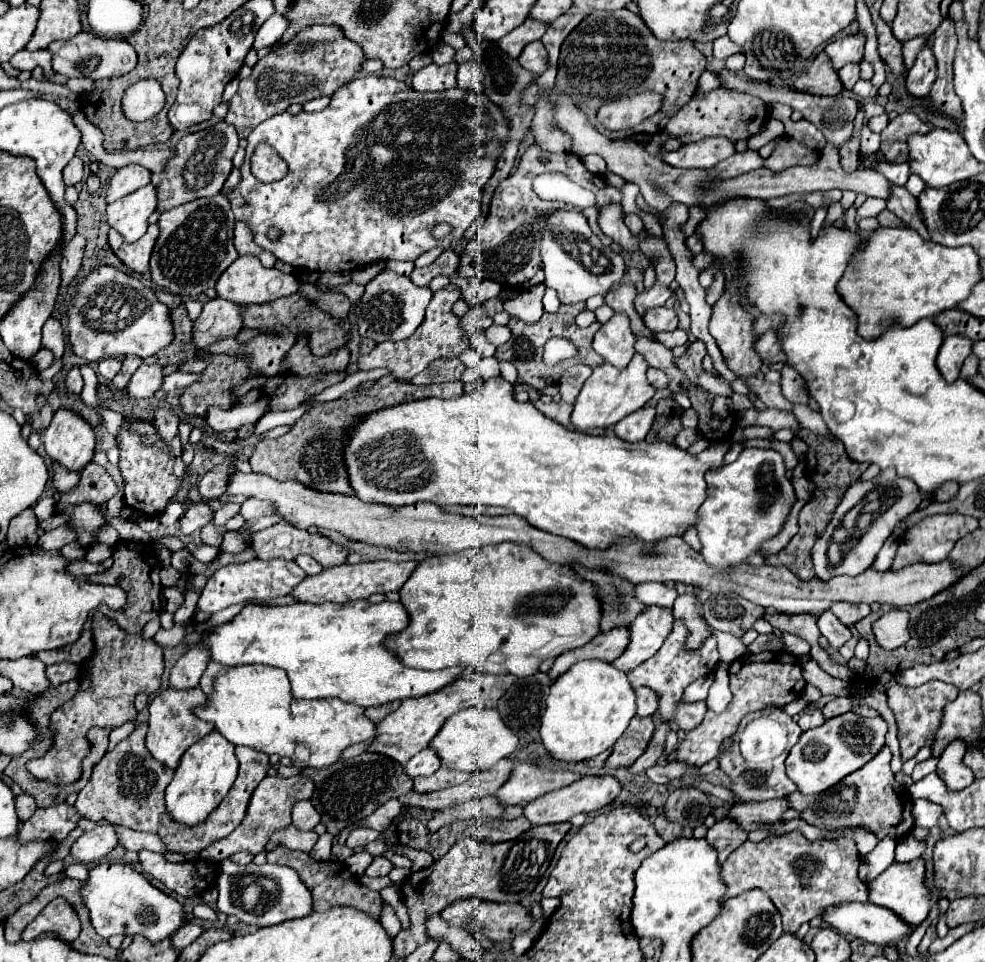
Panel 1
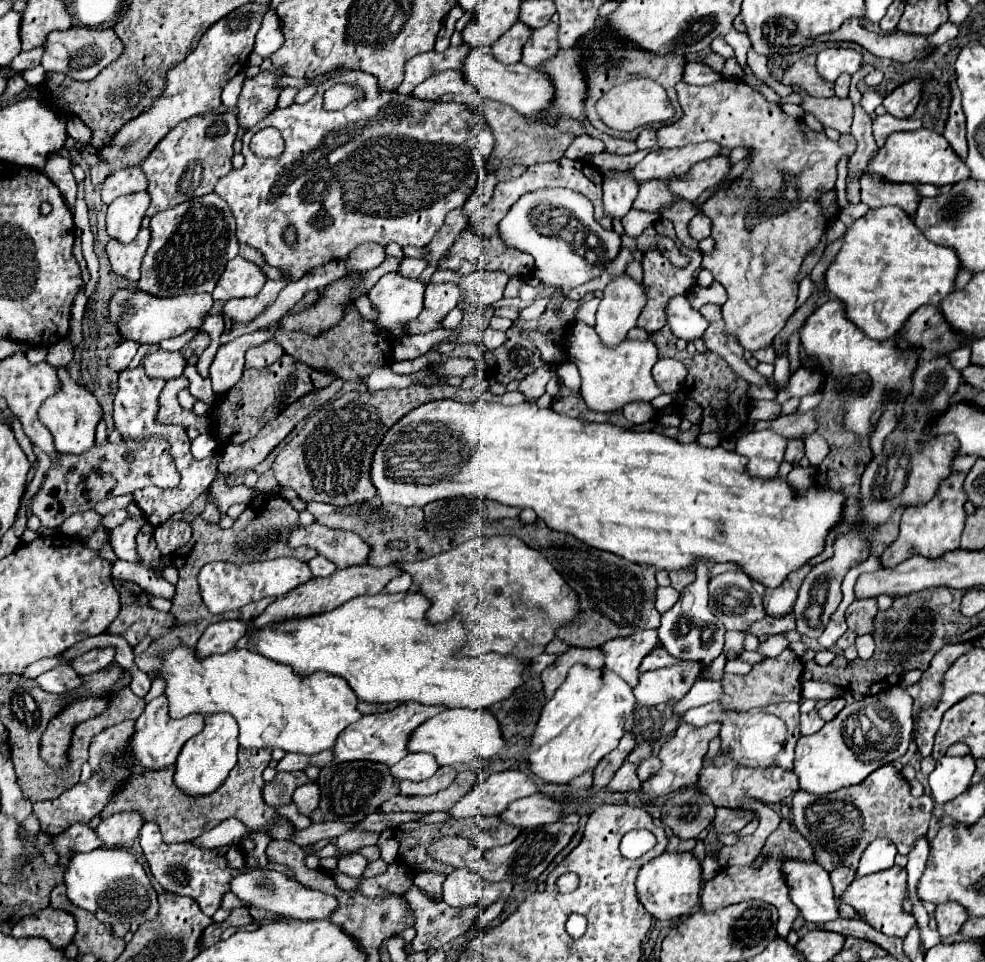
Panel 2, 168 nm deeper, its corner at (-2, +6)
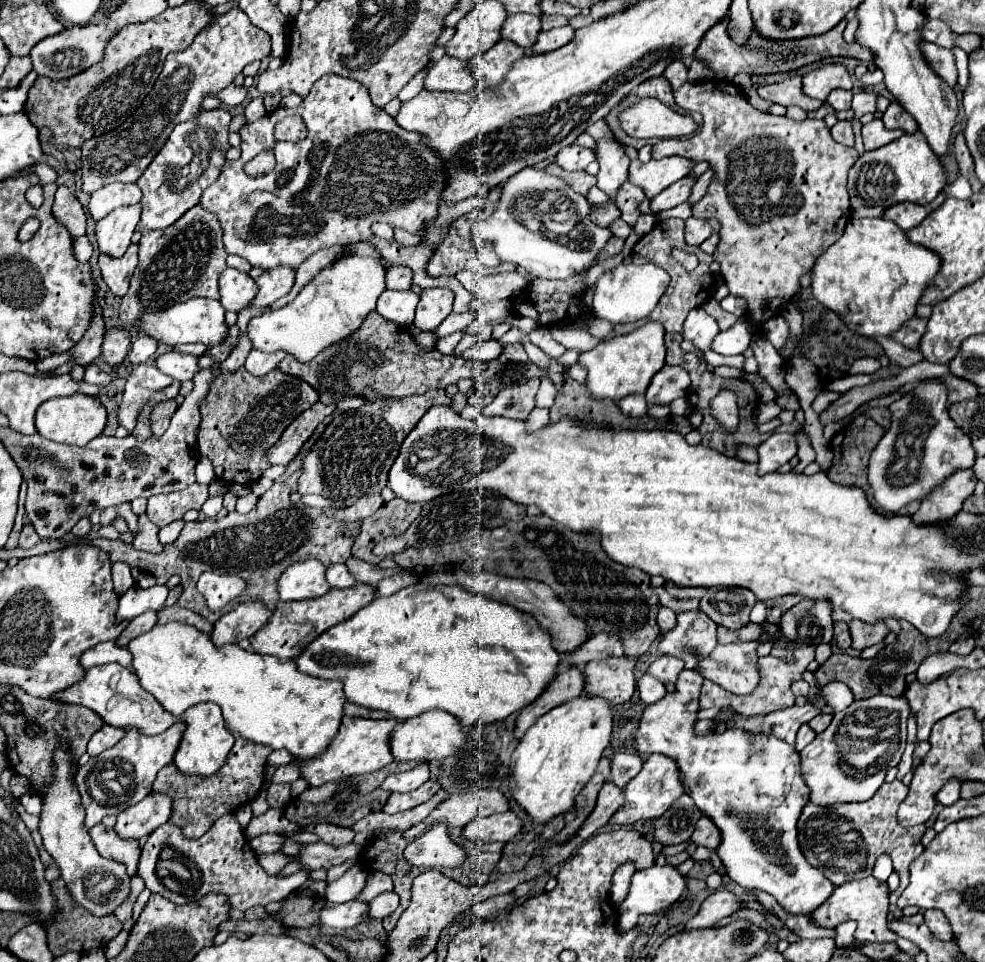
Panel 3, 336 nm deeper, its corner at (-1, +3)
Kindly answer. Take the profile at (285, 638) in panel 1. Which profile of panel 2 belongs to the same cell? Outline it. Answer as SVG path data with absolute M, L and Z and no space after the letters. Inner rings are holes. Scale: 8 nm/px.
M418 592L400 594L374 594L358 596L346 604L324 612L320 616L304 616L298 620L282 620L280 624L270 624L270 628L256 628L248 634L248 648L282 664L294 668L298 676L308 676L316 672L326 672L342 676L356 696L364 702L420 702L420 704L444 704L446 708L468 706L474 710L486 710L492 704L508 698L514 688L522 684L526 672L526 662L512 656L482 654L476 658L454 658L466 640L466 630L460 620L450 620L446 624L430 626L426 624L426 610L430 602Z

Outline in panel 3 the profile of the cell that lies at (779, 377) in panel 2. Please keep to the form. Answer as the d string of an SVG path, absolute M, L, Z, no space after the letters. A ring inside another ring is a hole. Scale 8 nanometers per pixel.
M773 317L773 319L765 321L763 335L773 343L775 349L781 349L785 345L785 339L789 337L789 325L783 317Z

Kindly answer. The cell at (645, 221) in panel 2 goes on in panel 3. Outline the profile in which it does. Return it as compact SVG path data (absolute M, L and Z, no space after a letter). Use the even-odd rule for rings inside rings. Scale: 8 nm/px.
M617 219L615 223L611 223L609 227L607 227L615 237L621 237L621 239L627 239L627 235L633 231L625 221L621 221L621 219Z

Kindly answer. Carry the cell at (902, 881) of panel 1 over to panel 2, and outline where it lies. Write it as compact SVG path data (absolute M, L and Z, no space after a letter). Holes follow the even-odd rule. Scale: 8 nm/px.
M892 866L888 870L882 870L882 872L874 872L874 874L868 874L868 876L862 876L862 878L856 878L848 890L844 892L842 900L846 904L850 904L856 912L860 914L866 914L864 920L874 926L876 930L884 932L886 936L898 936L898 938L904 938L908 934L908 930L916 924L914 916L908 914L904 910L904 900L906 900L906 868L902 866Z

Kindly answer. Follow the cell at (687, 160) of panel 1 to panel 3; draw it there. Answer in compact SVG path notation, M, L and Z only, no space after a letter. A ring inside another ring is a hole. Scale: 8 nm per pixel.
M665 157L651 159L649 163L641 163L639 159L631 161L629 167L629 183L643 189L647 199L653 199L665 187L673 185L681 177L685 177L693 167L693 161L683 157Z

